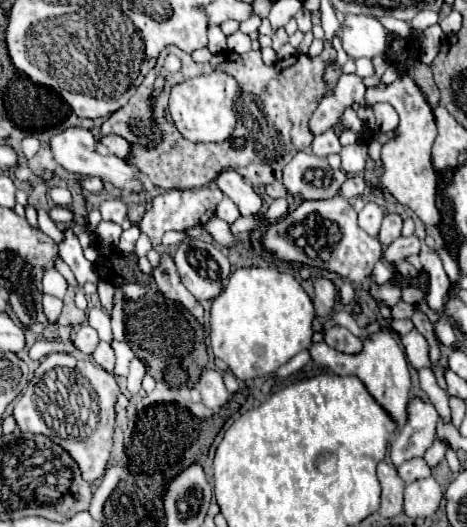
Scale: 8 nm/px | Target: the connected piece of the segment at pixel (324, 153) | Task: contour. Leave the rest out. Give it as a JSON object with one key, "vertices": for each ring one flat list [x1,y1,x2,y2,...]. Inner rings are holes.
{"vertices":[[330,129,330,131,326,131,326,133,318,135,318,137,314,137,314,141,312,141,310,147,312,147,312,153,318,155,318,157,328,157,332,153,340,153,340,149,342,149,342,145,338,143,338,135,334,133,334,129]]}

